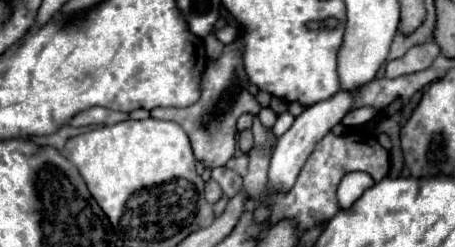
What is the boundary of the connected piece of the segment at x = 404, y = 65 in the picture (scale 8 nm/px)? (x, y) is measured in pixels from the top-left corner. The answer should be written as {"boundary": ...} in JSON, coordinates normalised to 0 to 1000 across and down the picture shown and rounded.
{"boundary":[[[943,166],[943,174],[925,174],[925,182],[912,182],[903,190],[881,239],[868,239],[868,247],[855,247],[851,255],[851,312],[881,312],[881,304],[895,304],[895,296],[916,296],[916,287],[934,287],[952,263],[956,231],[965,223],[965,190],[960,174]]]}

